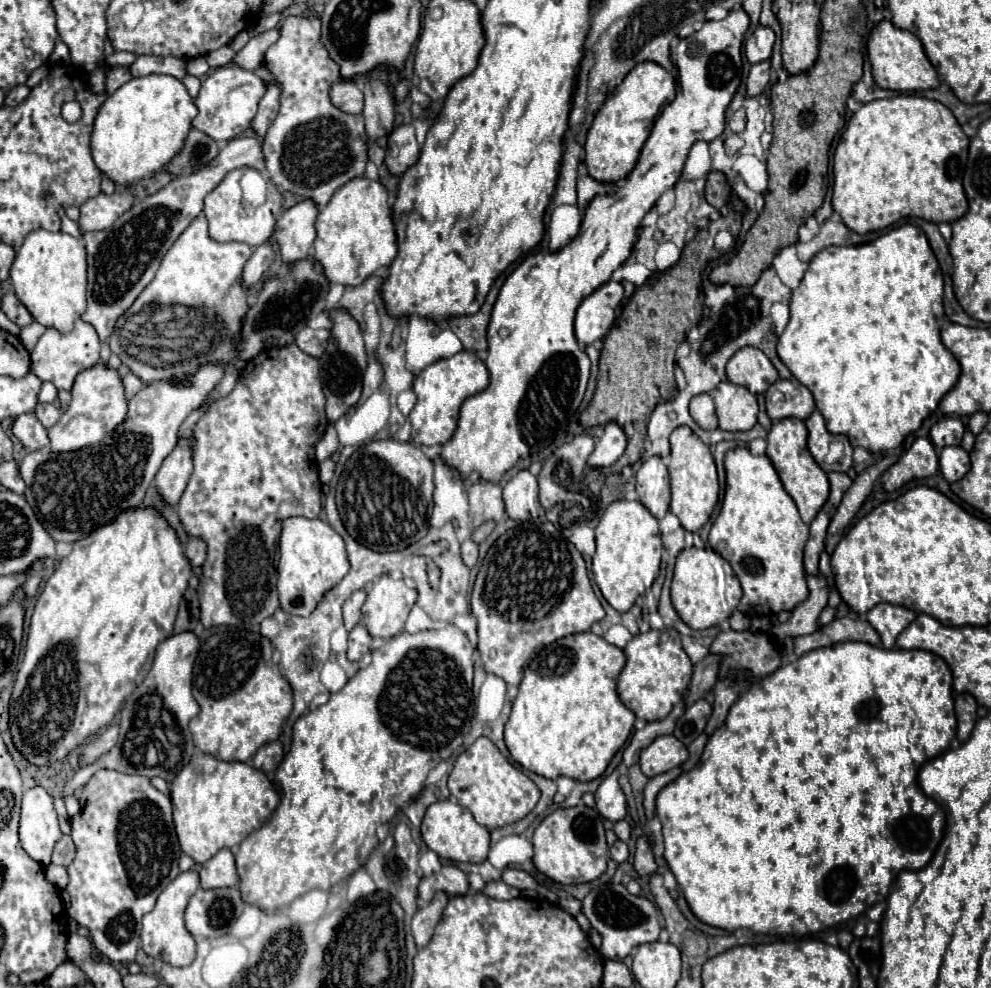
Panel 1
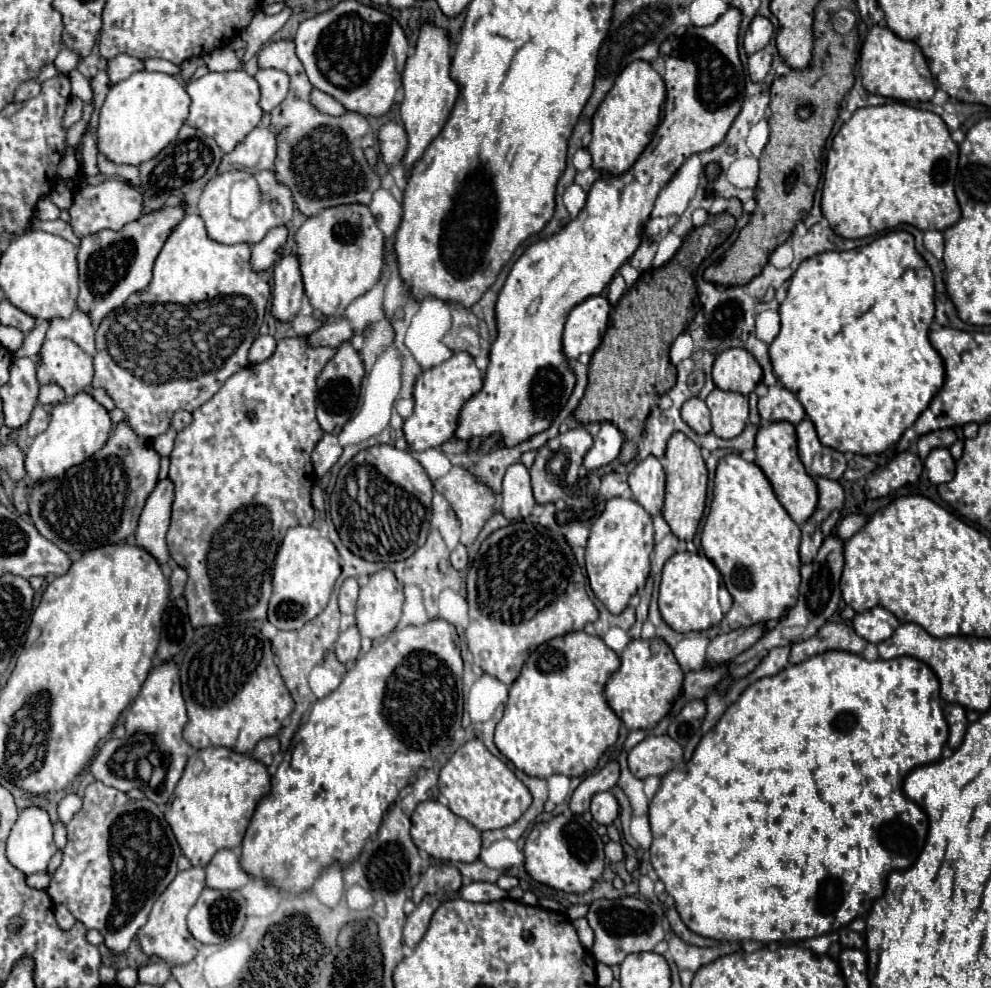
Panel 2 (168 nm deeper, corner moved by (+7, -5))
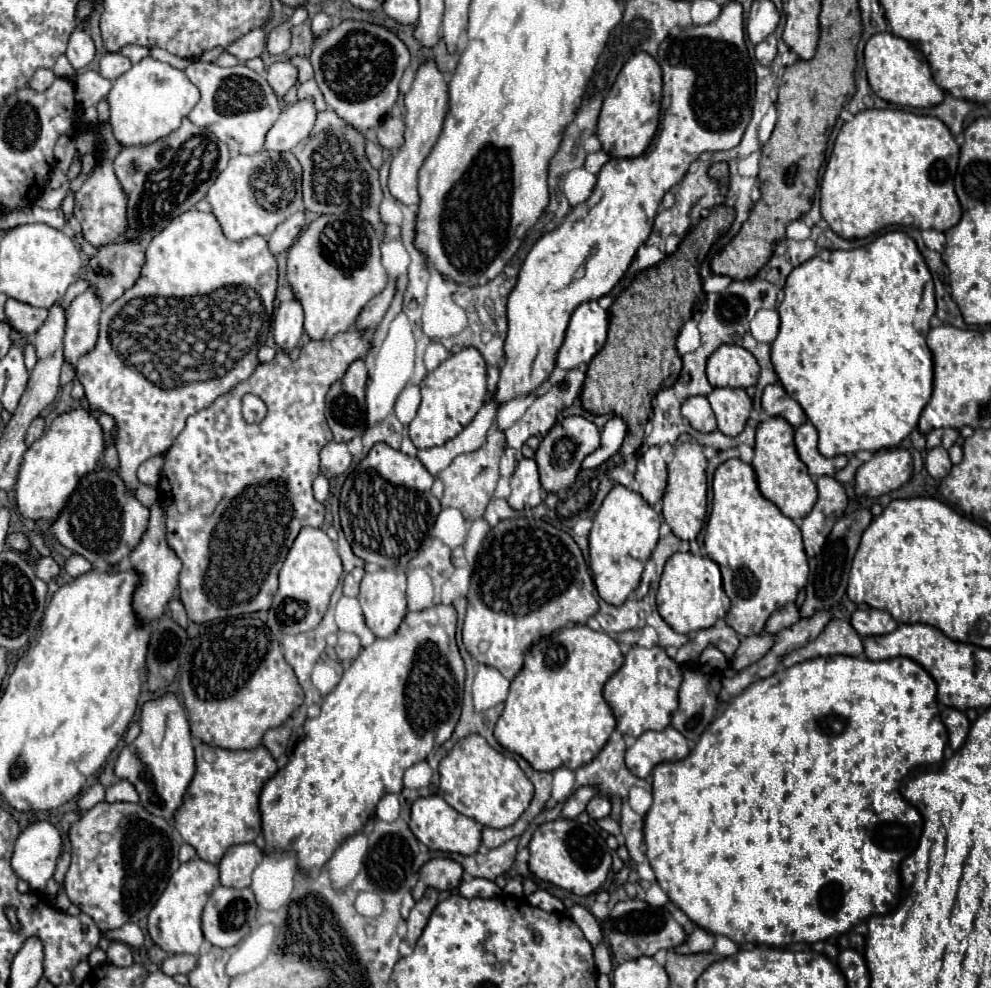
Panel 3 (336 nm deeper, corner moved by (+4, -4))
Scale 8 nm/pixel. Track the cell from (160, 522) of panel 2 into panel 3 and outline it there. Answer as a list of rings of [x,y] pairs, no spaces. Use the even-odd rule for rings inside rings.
[[[155,502],[151,506],[149,526],[147,526],[141,542],[137,544],[137,548],[131,552],[131,566],[141,574],[141,586],[135,590],[135,596],[133,596],[133,608],[141,622],[155,622],[163,614],[167,602],[173,598],[175,588],[177,588],[181,560],[177,558],[177,554],[173,552],[173,548],[167,542],[165,522],[167,522],[165,510],[161,508],[159,502]]]

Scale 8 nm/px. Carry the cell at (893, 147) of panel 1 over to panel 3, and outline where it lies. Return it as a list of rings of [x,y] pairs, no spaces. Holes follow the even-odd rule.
[[[897,108],[863,110],[855,114],[851,122],[845,122],[837,134],[833,154],[821,180],[821,216],[835,234],[847,240],[867,238],[891,224],[945,232],[961,218],[961,204],[953,188],[957,162],[959,146],[939,118]]]

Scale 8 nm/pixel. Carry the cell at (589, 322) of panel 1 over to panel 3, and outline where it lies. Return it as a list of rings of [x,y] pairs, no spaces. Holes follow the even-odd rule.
[[[585,302],[575,308],[565,342],[557,354],[557,366],[571,370],[583,362],[589,362],[605,344],[609,316],[597,302]]]

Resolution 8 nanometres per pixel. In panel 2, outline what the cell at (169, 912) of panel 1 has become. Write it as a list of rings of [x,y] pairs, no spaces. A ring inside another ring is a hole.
[[[190,867],[186,871],[178,871],[174,881],[166,887],[166,891],[156,899],[148,921],[144,927],[138,929],[138,941],[146,955],[156,955],[170,965],[184,965],[196,957],[196,939],[186,927],[186,915],[196,903],[200,891],[206,887],[206,873],[204,867]]]

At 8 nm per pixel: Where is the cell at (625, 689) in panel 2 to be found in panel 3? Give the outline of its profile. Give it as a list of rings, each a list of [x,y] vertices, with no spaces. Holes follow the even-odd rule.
[[[659,644],[653,648],[633,646],[627,652],[621,670],[617,670],[607,680],[605,690],[603,690],[603,696],[617,718],[617,730],[621,734],[641,736],[647,730],[667,728],[679,704],[677,692],[679,692],[681,682],[683,682],[683,668],[679,662],[667,656],[663,646]]]

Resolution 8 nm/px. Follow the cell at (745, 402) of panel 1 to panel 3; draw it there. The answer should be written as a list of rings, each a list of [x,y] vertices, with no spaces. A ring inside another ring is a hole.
[[[713,388],[707,400],[715,412],[719,432],[725,436],[737,436],[743,432],[751,412],[751,398],[743,388]]]

